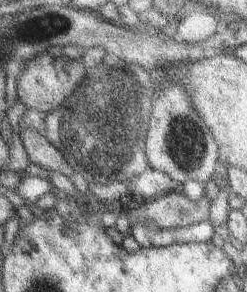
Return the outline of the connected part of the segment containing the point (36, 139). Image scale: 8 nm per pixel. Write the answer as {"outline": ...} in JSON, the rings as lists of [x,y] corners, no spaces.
{"outline":[[[20,128],[18,139],[22,142],[28,160],[46,170],[54,170],[69,177],[73,170],[64,157],[39,133],[29,128]]]}

